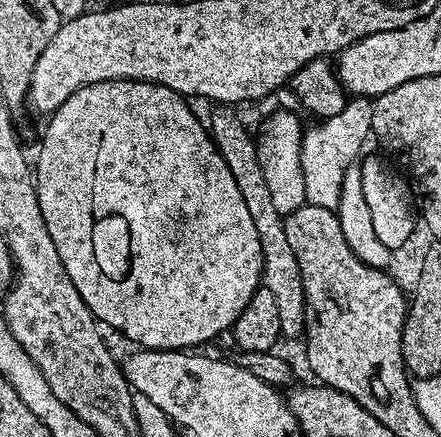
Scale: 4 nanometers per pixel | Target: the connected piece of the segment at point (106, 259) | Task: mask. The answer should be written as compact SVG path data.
M127 78L111 82L97 82L76 91L60 108L49 115L46 135L42 138L42 147L38 150L38 166L36 162L36 185L38 187L38 203L44 216L44 224L48 228L48 236L52 236L52 244L56 244L56 252L60 252L60 260L72 280L76 284L76 292L88 304L103 327L111 326L119 330L126 338L138 342L139 347L148 350L184 350L202 348L205 342L213 340L233 327L234 321L244 312L248 300L258 291L262 281L262 249L260 236L256 236L256 224L252 224L252 215L244 204L244 196L240 196L240 188L236 188L236 176L224 164L224 156L220 156L218 145L210 137L210 131L181 94L172 88L164 88L155 82L133 82Z

